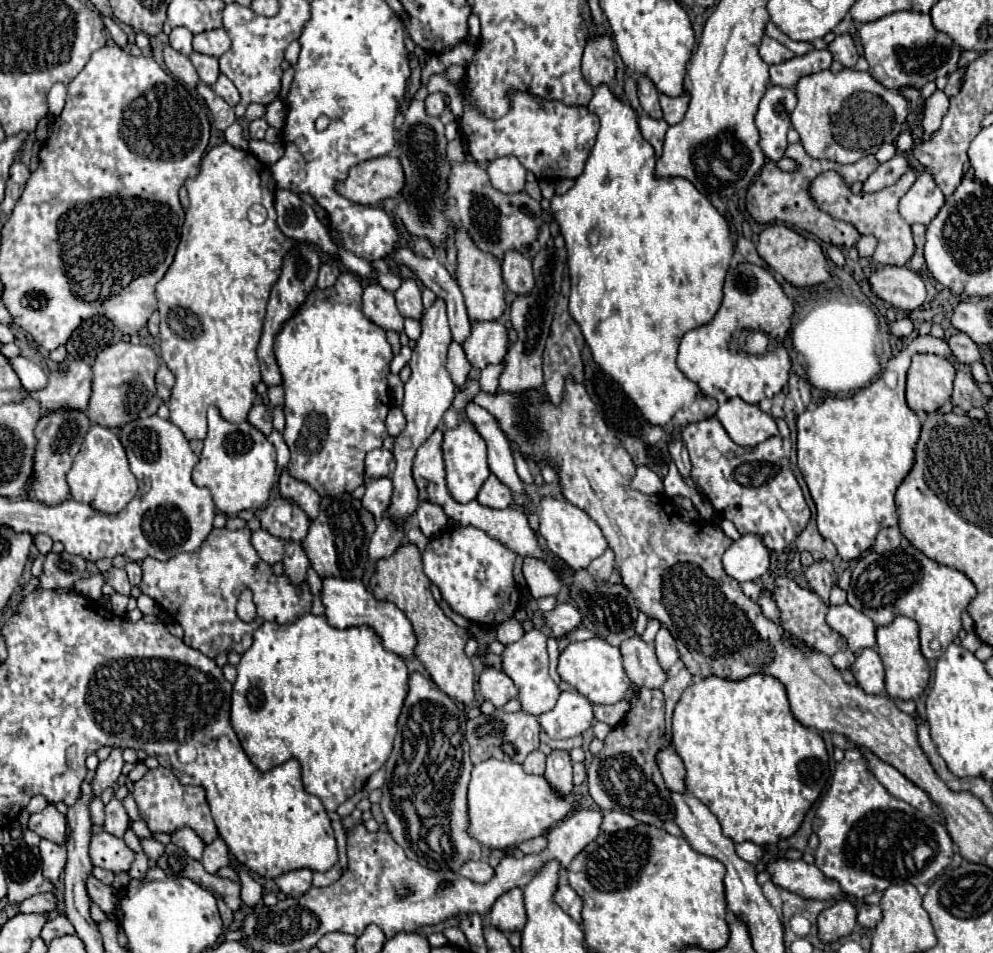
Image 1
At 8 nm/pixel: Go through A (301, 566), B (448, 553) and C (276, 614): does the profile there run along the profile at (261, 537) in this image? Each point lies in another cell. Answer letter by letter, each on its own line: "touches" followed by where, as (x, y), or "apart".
A: touches (284, 552)
B: apart
C: touches (257, 552)

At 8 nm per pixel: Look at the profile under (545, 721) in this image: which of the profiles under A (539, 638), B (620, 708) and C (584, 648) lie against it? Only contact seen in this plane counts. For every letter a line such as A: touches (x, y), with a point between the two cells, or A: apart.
A: touches (551, 708)
B: touches (593, 712)
C: touches (585, 696)

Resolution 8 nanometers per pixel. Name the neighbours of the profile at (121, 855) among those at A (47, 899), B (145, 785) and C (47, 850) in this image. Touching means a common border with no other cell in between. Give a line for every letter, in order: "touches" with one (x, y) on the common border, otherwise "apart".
A: apart
B: apart
C: apart

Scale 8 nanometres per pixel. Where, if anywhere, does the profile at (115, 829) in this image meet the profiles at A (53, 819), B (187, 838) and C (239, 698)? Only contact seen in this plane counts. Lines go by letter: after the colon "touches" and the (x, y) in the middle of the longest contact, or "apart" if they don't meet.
A: apart
B: apart
C: apart

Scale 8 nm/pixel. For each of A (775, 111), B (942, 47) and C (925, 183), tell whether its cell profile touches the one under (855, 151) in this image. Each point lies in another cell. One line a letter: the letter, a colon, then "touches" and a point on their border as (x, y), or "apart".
A: touches (793, 108)
B: touches (881, 83)
C: apart

